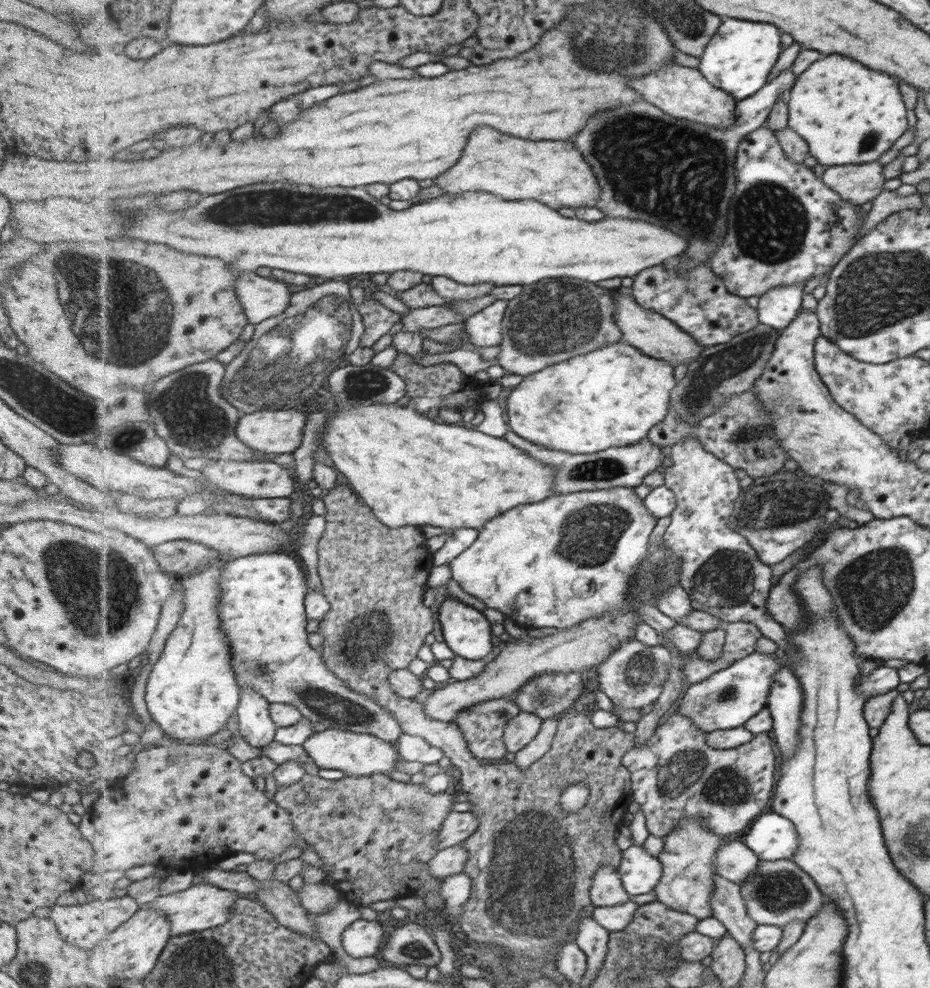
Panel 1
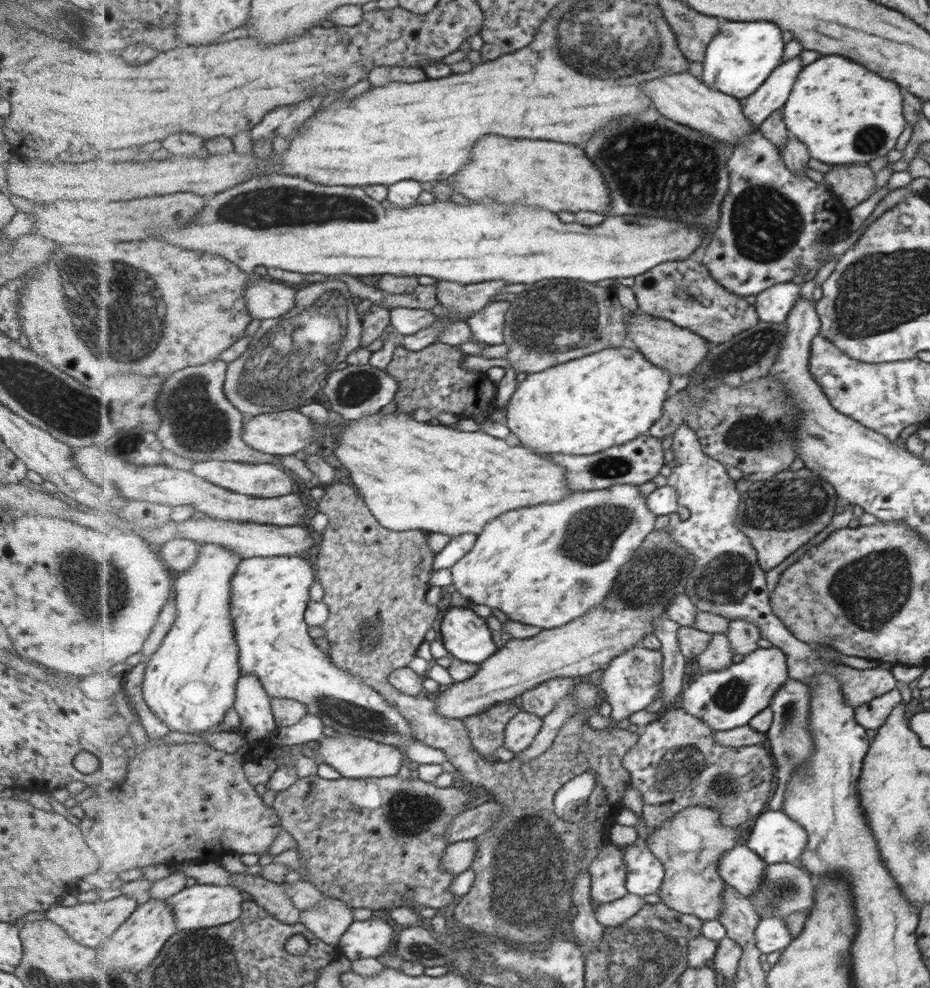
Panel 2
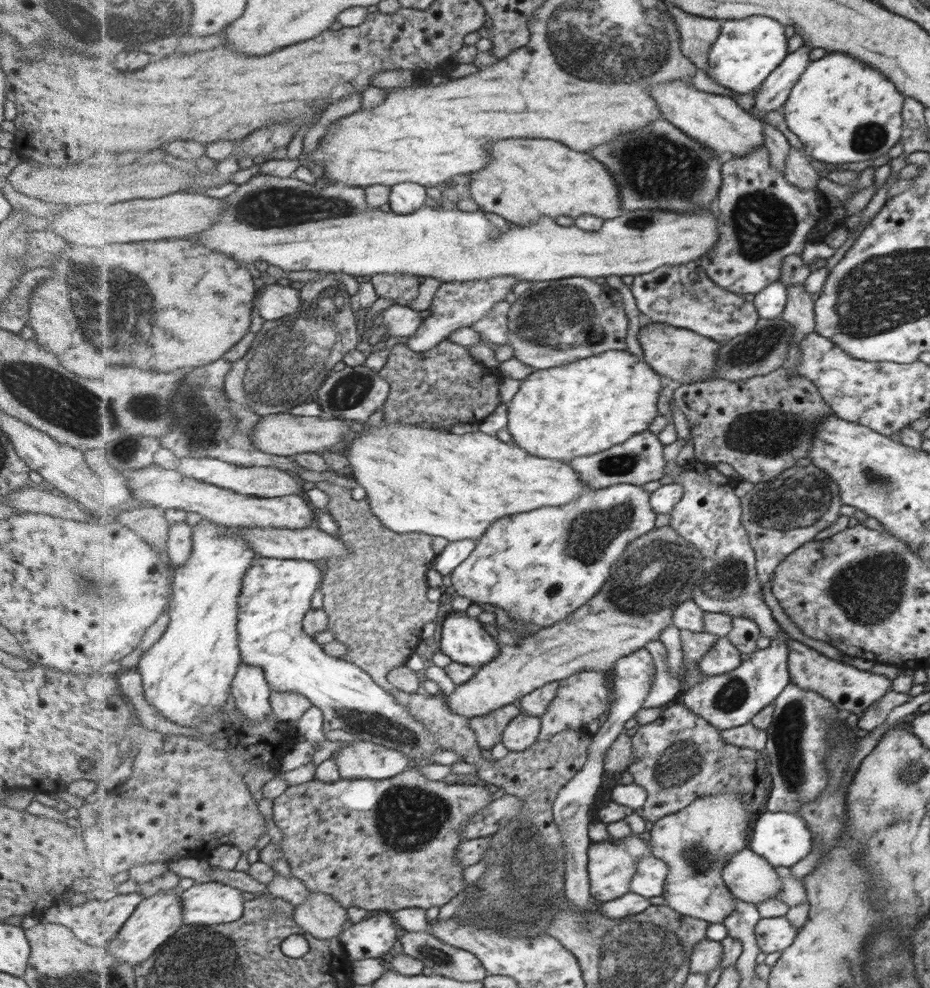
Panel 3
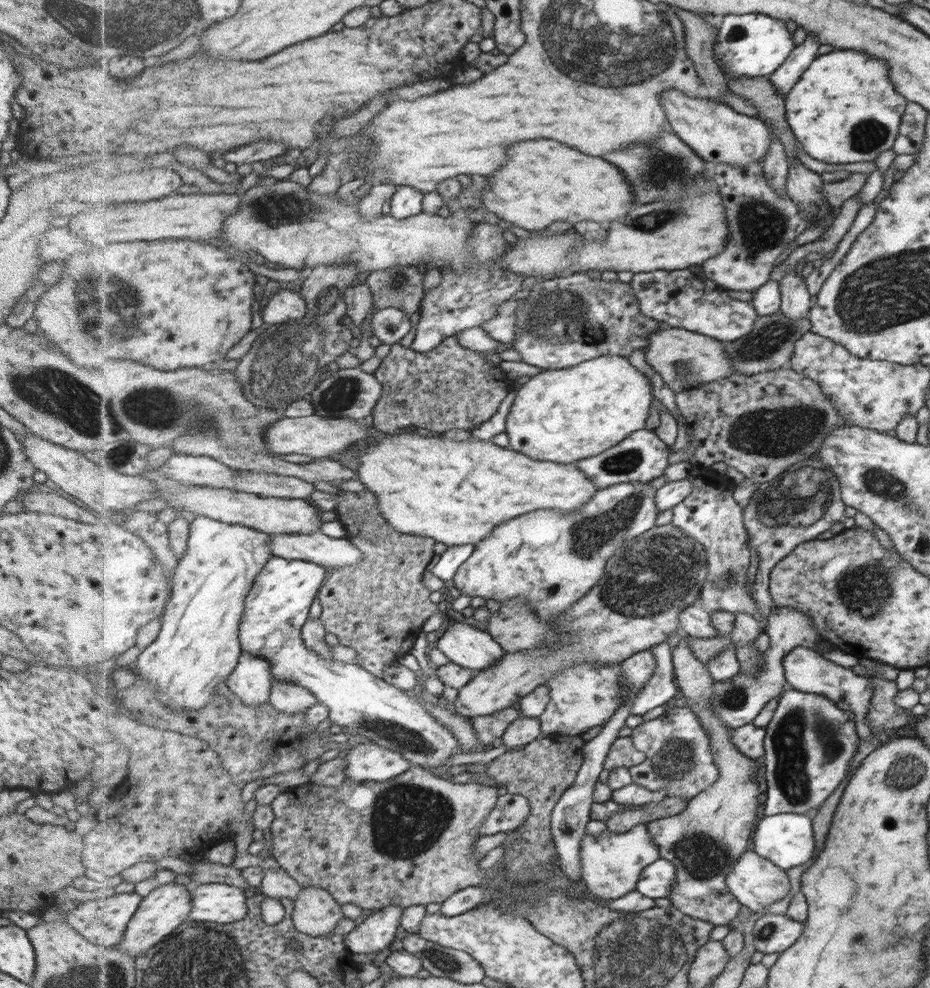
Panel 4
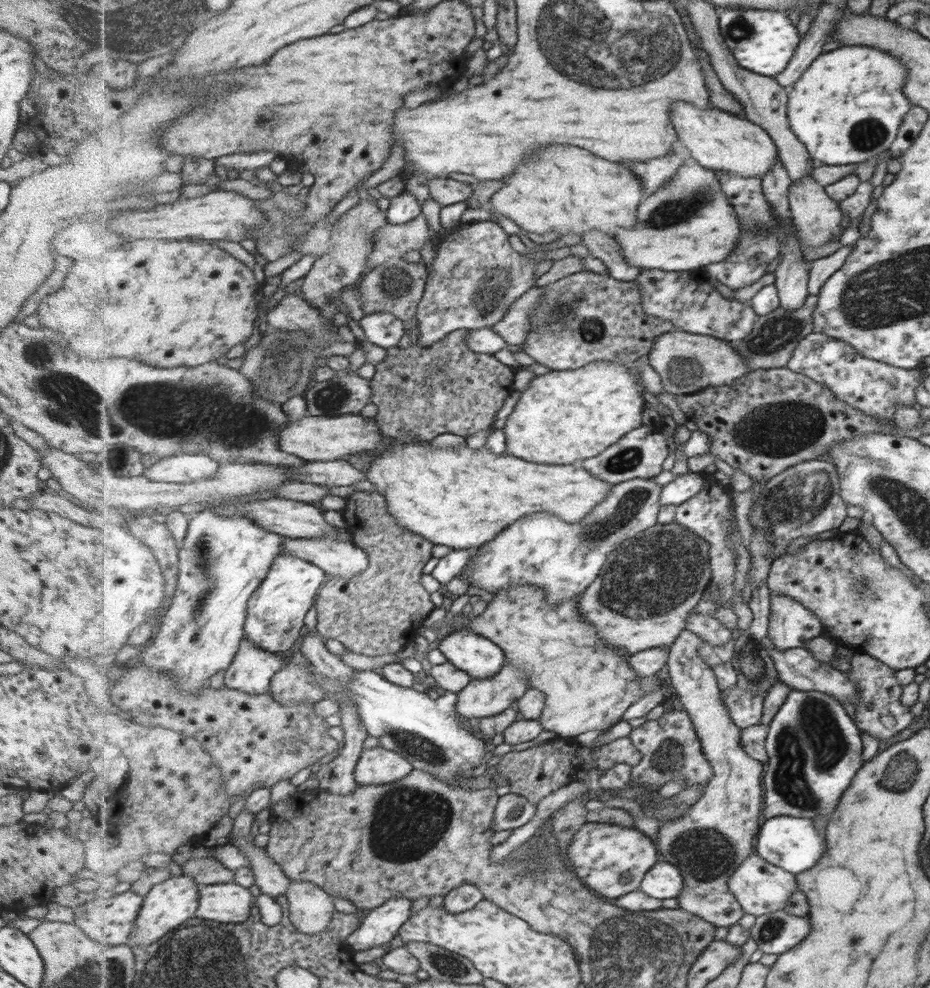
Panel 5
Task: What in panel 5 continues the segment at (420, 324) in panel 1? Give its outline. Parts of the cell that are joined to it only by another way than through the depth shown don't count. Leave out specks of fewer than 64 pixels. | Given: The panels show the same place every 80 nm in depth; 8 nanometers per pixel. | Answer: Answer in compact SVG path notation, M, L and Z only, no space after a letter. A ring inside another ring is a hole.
M390 312L365 315L360 321L360 328L366 338L373 344L386 350L399 346L405 336L405 322Z

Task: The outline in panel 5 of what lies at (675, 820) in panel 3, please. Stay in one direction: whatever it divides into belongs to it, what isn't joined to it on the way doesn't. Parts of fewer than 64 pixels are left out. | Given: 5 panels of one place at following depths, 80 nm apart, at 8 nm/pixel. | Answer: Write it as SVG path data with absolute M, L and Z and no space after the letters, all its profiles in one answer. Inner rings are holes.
M692 630L683 631L669 646L668 674L683 709L695 724L714 775L688 814L659 824L657 838L661 854L681 870L685 879L683 892L678 896L680 908L711 921L716 927L730 928L746 913L731 892L729 880L736 868L754 853L753 838L761 828L759 816L765 800L764 788L761 788L764 774L763 763L755 760L742 746L742 729L735 724L723 702L723 691L714 668L702 660L704 641Z

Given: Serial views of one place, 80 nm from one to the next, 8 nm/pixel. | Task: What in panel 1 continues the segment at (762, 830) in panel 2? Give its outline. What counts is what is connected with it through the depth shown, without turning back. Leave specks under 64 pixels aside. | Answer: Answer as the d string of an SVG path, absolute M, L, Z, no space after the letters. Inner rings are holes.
M770 810L755 819L744 842L761 860L792 860L799 843L794 824Z

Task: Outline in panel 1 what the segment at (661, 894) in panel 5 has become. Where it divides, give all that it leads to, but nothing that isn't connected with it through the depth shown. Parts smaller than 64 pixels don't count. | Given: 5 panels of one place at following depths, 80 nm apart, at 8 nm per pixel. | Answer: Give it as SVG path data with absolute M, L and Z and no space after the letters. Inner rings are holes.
M643 846L627 848L618 866L623 886L631 896L653 893L664 873L664 864Z

